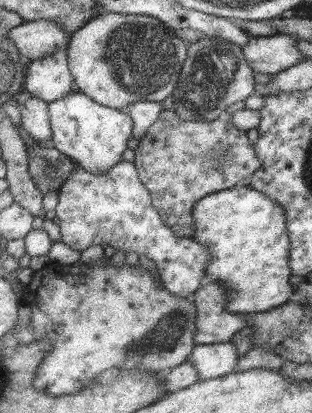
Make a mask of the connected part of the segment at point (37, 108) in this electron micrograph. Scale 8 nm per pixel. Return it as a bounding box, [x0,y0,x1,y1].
[18,96,53,140]

